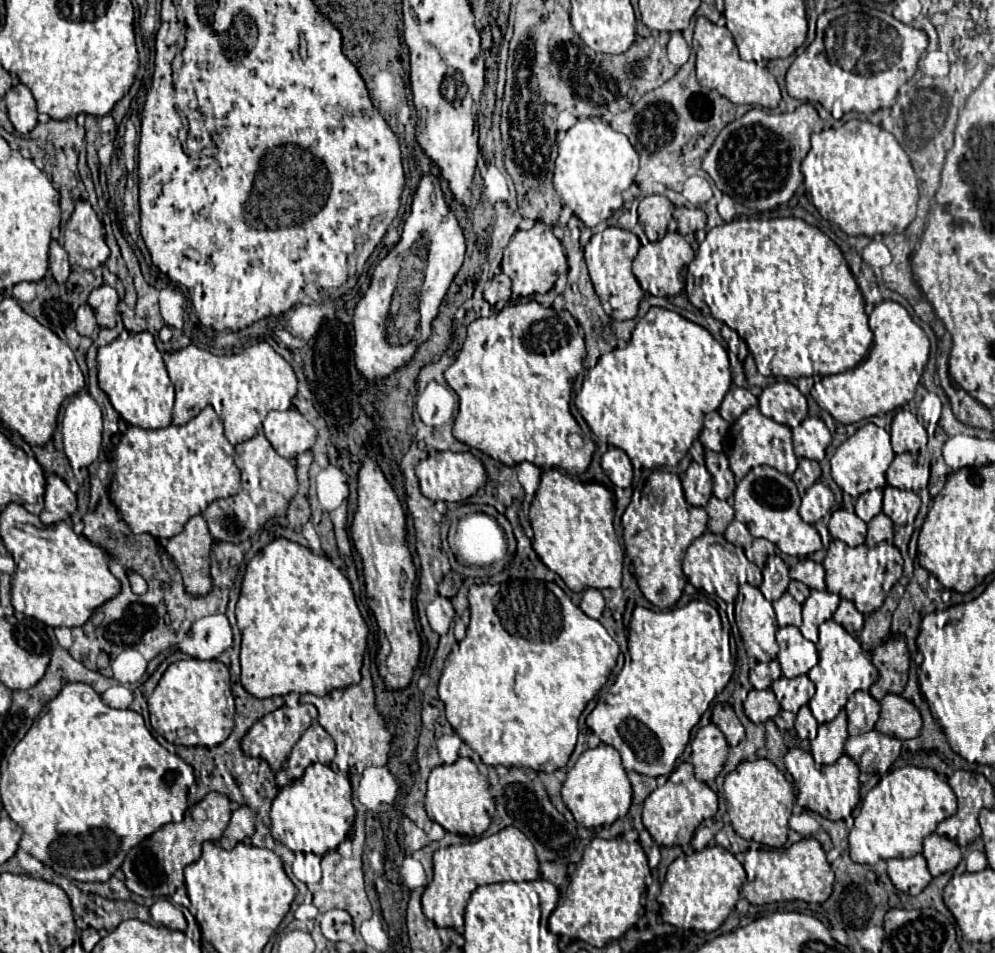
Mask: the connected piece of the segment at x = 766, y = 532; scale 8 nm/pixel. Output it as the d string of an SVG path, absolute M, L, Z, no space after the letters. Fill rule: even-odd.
M754 467L742 481L738 481L734 491L736 519L746 523L752 537L764 537L772 541L786 555L806 557L822 549L822 543L818 531L800 519L798 507L800 495L794 487L794 481L772 467Z

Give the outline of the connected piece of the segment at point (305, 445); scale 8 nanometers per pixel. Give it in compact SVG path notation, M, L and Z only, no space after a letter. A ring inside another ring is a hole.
M296 407L288 411L270 411L264 421L264 435L284 459L296 459L296 455L308 451L316 443L314 425L304 419Z

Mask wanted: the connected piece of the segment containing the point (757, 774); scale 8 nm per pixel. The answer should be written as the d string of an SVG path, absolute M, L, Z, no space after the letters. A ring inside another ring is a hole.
M768 759L742 761L724 779L723 794L726 797L726 811L734 831L744 837L758 841L768 847L782 847L788 837L788 819L794 805L794 791L782 771Z

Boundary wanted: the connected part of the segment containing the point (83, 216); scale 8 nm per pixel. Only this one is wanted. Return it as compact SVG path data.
M76 201L76 209L64 231L64 249L70 263L82 269L96 269L108 259L110 249L104 243L102 221L88 201Z

